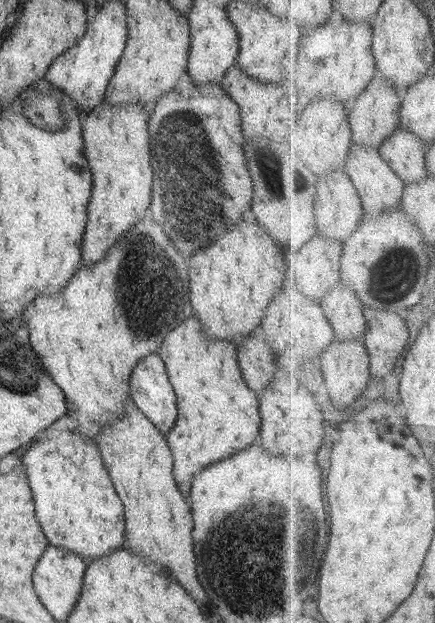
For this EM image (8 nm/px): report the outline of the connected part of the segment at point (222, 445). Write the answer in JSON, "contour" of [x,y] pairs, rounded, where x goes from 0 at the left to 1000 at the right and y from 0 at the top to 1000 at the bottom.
{"contour":[[[439,506],[421,520],[405,523],[370,551],[361,565],[382,589],[386,610],[398,616],[398,626],[407,632],[407,652],[411,668],[407,681],[377,697],[384,705],[398,734],[398,764],[411,787],[421,795],[437,793],[437,777],[446,761],[471,750],[494,745],[549,722],[563,722],[577,716],[577,709],[595,700],[595,655],[591,655],[591,636],[568,623],[568,616],[554,607],[554,594],[545,587],[545,562],[531,549],[513,546],[480,546],[464,531],[460,514]]]}

